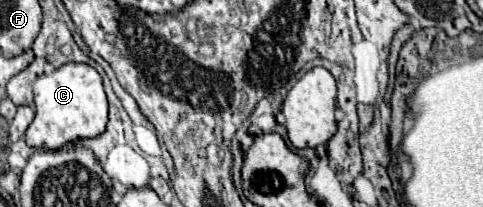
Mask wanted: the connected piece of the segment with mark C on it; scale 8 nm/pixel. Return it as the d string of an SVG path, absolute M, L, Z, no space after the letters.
M67 63L59 69L55 69L49 75L43 75L35 81L33 85L33 95L35 95L35 119L29 125L27 133L25 133L25 143L29 147L35 149L61 149L67 143L75 143L79 139L87 139L87 137L97 137L107 129L107 97L103 91L103 83L101 83L101 75L85 63Z

